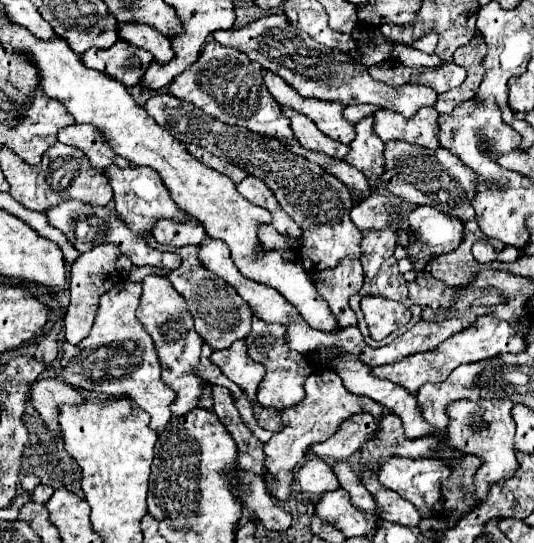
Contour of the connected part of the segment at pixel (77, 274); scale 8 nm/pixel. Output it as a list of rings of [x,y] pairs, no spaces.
[[[103,244],[97,246],[85,254],[81,254],[77,258],[77,262],[71,266],[71,278],[69,278],[69,296],[71,296],[71,304],[65,312],[65,338],[71,344],[79,344],[79,340],[83,340],[87,336],[87,332],[91,330],[93,318],[95,318],[95,308],[99,304],[99,296],[103,292],[107,292],[107,288],[111,288],[117,280],[117,270],[115,270],[115,260],[121,252],[113,246],[113,244]]]

